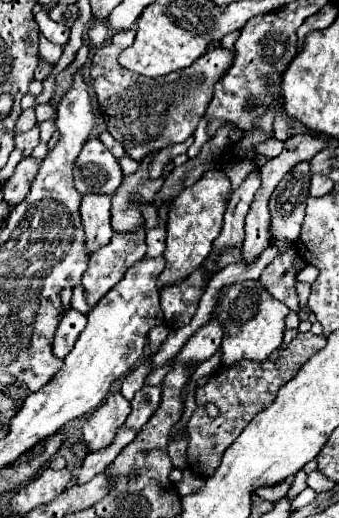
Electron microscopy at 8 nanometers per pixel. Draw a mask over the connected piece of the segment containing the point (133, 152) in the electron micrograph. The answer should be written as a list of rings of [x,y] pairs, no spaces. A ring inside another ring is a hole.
[[[134,29],[119,31],[112,35],[104,47],[100,47],[92,57],[92,79],[110,135],[126,149],[134,161],[142,161],[152,151],[172,143],[182,143],[194,133],[198,121],[204,117],[206,107],[214,97],[214,85],[230,69],[234,55],[224,47],[212,47],[190,67],[152,79],[134,71],[126,71],[118,63],[119,54],[132,45],[135,36]]]

